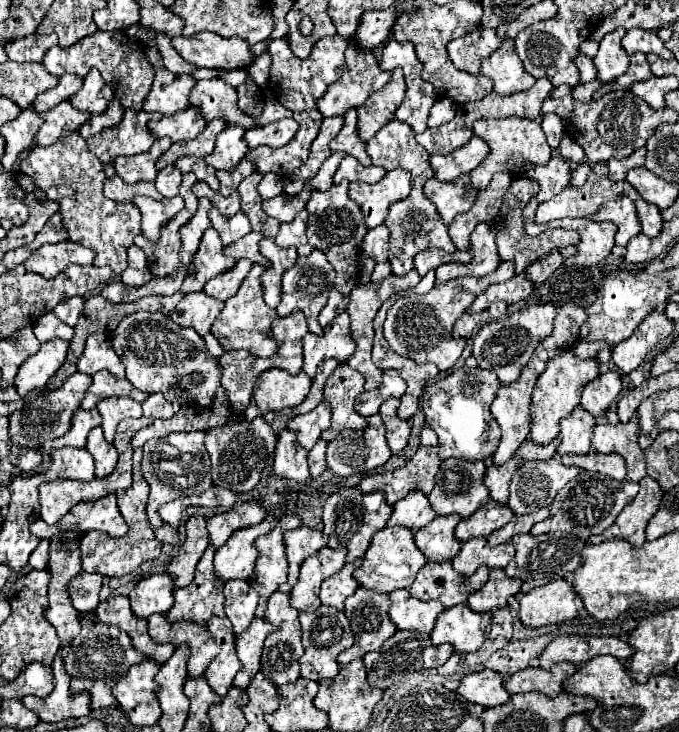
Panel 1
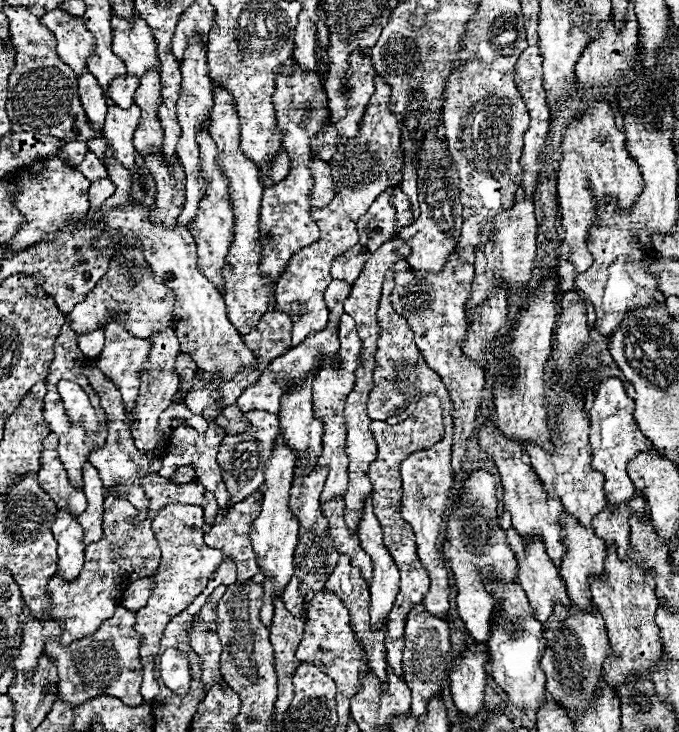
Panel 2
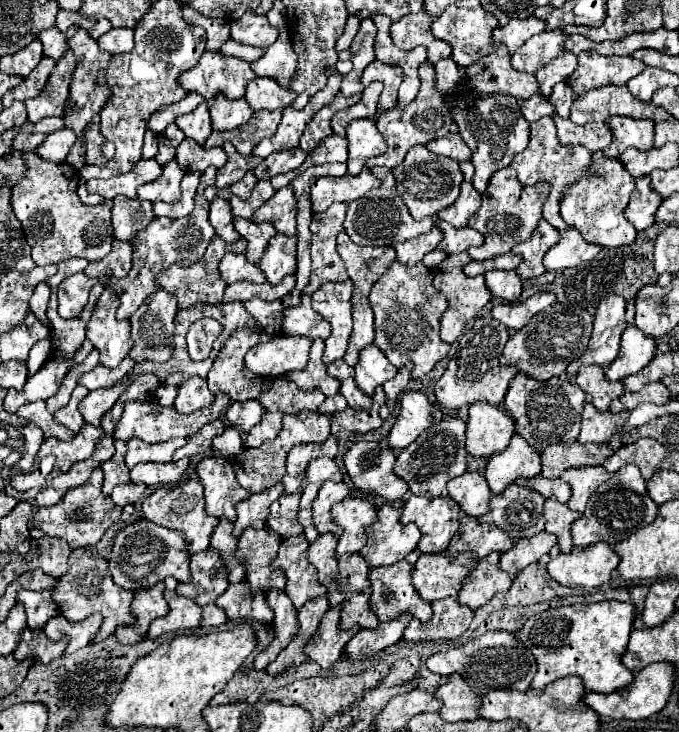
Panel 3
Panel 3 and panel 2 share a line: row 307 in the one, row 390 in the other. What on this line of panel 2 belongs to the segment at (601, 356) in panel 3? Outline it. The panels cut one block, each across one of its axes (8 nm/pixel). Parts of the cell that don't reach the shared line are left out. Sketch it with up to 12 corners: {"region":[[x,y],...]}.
{"region":[[622,380],[598,386],[592,468],[610,504],[634,498],[628,462],[652,444],[634,424]]}

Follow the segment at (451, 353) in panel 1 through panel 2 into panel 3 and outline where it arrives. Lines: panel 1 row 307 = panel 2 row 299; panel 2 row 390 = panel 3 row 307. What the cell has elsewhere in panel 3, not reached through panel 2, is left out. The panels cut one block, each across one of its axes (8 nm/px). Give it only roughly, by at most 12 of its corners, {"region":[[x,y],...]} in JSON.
{"region":[[468,252],[434,268],[434,288],[448,298],[440,338],[452,344],[490,302],[484,276],[462,266]]}

